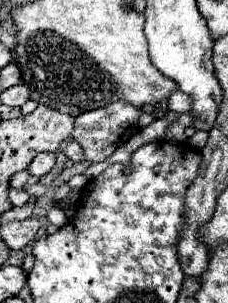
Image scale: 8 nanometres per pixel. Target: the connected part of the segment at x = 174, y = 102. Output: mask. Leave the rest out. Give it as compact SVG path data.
M179 90L175 94L171 94L171 98L167 100L167 110L175 112L175 114L183 114L191 110L191 102L187 102L187 94L179 94Z

